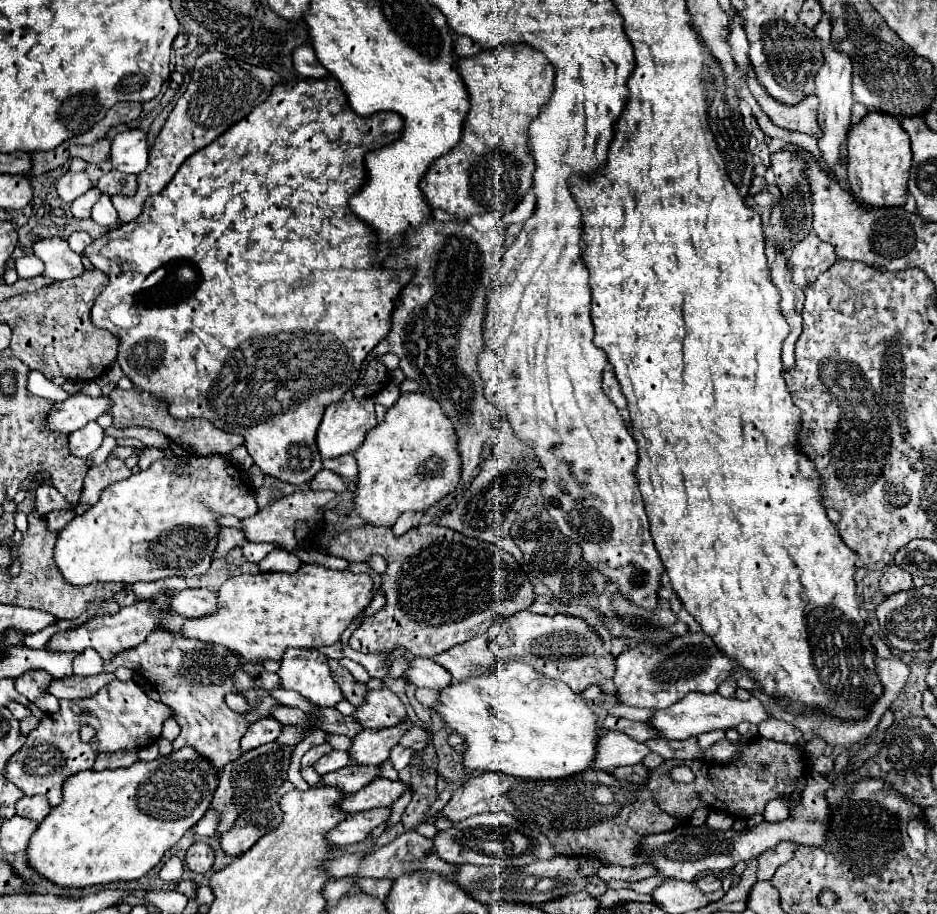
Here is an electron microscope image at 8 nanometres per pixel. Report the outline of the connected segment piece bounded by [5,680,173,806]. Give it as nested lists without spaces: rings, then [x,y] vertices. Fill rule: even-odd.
[[[111,680],[95,696],[83,700],[59,700],[59,712],[41,718],[39,726],[27,736],[25,746],[9,758],[5,778],[27,796],[43,794],[51,806],[59,806],[63,800],[61,788],[69,776],[81,770],[91,770],[101,752],[117,752],[125,748],[139,750],[155,744],[161,736],[163,722],[173,716],[171,708],[151,700],[133,680]],[[85,724],[95,728],[95,736],[89,742],[79,738],[79,728]]]

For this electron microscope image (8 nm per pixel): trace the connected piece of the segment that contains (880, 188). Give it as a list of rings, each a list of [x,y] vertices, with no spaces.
[[[871,112],[859,124],[849,130],[847,140],[847,178],[851,194],[863,208],[901,208],[907,200],[907,182],[911,168],[909,136],[901,128],[899,120]]]

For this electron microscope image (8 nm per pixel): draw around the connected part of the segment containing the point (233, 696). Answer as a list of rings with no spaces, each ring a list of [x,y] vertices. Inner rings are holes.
[[[233,692],[225,696],[228,707],[237,713],[246,713],[249,710],[249,704],[243,694]]]

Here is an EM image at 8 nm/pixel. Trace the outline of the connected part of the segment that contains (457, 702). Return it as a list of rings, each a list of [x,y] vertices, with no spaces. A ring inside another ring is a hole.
[[[521,662],[507,664],[507,668],[495,668],[489,676],[469,678],[467,682],[443,688],[437,712],[449,728],[465,736],[467,750],[463,754],[463,764],[469,770],[491,770],[529,780],[563,780],[591,770],[597,754],[597,716],[591,712],[581,694],[575,694],[567,684],[533,672],[533,668]]]

